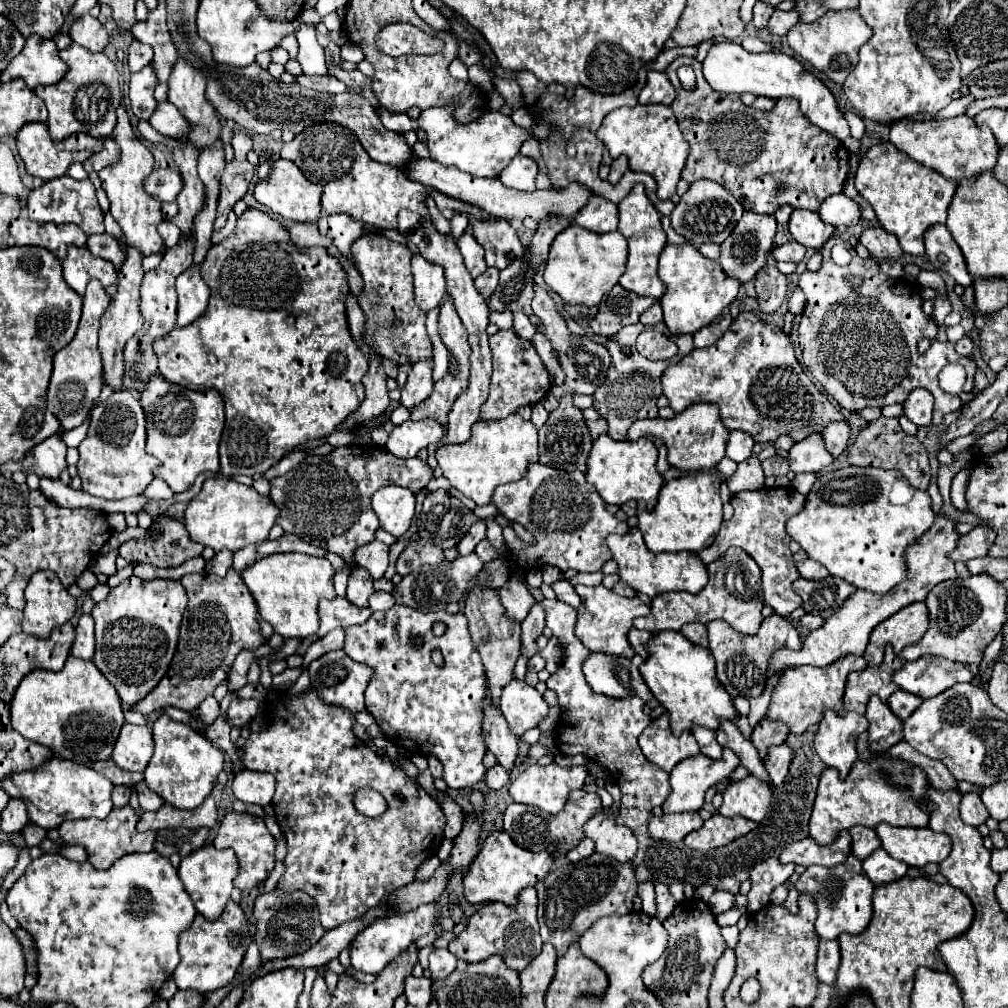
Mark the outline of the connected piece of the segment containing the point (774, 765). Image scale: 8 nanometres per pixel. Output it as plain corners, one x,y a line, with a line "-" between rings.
783,743
777,747
769,747
767,757
761,759
773,785
781,785
787,771
789,771
789,761
791,761
791,749

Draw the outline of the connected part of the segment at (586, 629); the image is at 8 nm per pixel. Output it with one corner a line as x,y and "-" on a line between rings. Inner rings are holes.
577,585
575,591
579,593
579,597
583,601
581,607
577,609
577,623
575,623
575,635
579,637
579,641
591,651
631,659
635,655
635,651
627,639
627,631
631,629
631,623
635,617
649,615
649,611
651,611
649,605
645,605
637,597
633,597
633,599
621,597
621,595
605,589
603,585
597,585
597,587

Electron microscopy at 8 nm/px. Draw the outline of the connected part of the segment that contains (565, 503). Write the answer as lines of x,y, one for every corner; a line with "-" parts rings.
531,463
527,467
527,473
519,481
497,487
491,503
499,509
503,517
521,523
537,539
535,545
525,547
523,541
519,541
519,537
515,535
515,531
503,531
507,551
515,557
509,561
519,567
519,575
509,577
509,581
501,589
497,589
497,593
505,615
513,621
523,621
529,609
537,603
531,597
527,583
521,579
527,575
529,569
553,565
561,571
599,571
603,563
611,559
611,551
605,543
607,535
623,535
629,531
627,523
619,523
617,517
605,509
605,501
597,495
593,487
571,487
571,473
563,473
541,463

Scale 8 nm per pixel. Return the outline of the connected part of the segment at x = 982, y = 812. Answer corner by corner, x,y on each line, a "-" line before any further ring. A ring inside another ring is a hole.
967,793
961,799
961,819
967,825
979,827
981,823
985,823
989,819
989,811
987,807
981,803
979,793

